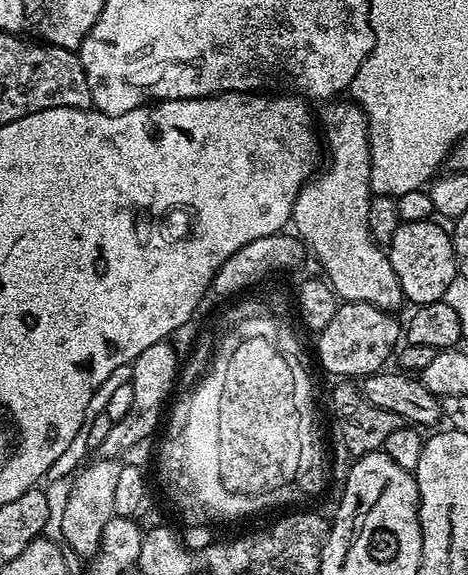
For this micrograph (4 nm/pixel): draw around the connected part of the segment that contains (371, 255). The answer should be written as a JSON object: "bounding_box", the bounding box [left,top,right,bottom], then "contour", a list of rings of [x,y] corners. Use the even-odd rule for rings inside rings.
{"bounding_box":[291,100,406,312],"contour":[[[336,100],[325,105],[328,107],[325,108],[324,115],[321,118],[319,115],[322,142],[326,147],[326,161],[319,173],[309,178],[298,192],[292,205],[291,225],[300,241],[310,251],[311,257],[313,254],[320,261],[320,266],[324,269],[323,277],[334,288],[337,298],[345,302],[374,304],[380,310],[396,312],[399,311],[399,306],[405,305],[406,302],[402,284],[398,284],[398,276],[394,276],[394,268],[390,268],[385,247],[375,242],[370,232],[370,200],[374,195],[372,189],[368,187],[372,167],[372,148],[368,144],[368,116],[355,102],[340,101],[344,100]]]}

